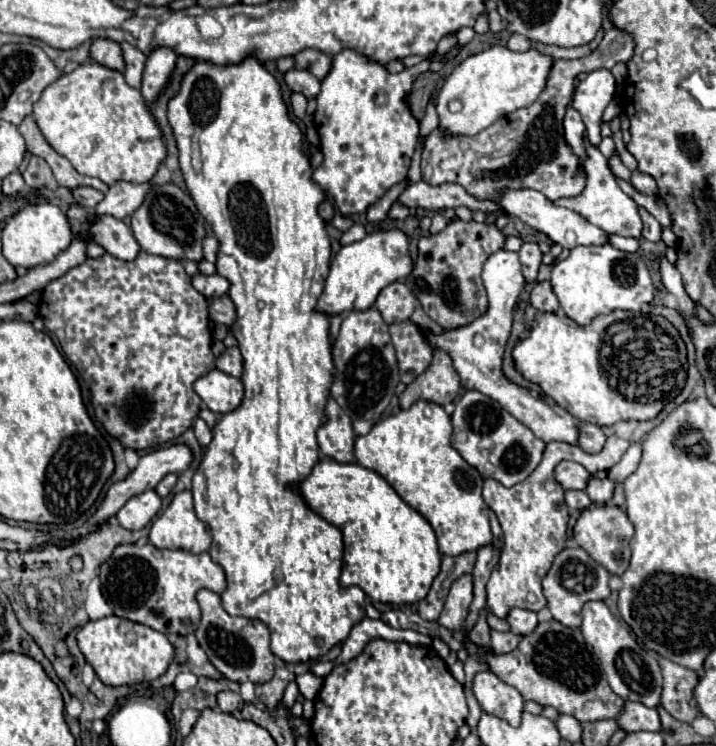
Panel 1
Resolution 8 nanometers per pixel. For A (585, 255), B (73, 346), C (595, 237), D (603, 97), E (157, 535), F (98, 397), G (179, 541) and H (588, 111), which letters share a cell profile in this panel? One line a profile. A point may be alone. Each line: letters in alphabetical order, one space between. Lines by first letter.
A
B F
C
D H
E G

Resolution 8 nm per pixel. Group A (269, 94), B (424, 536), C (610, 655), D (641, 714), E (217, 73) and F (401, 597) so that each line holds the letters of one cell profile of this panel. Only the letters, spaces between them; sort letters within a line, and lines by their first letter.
A E
B F
C
D

